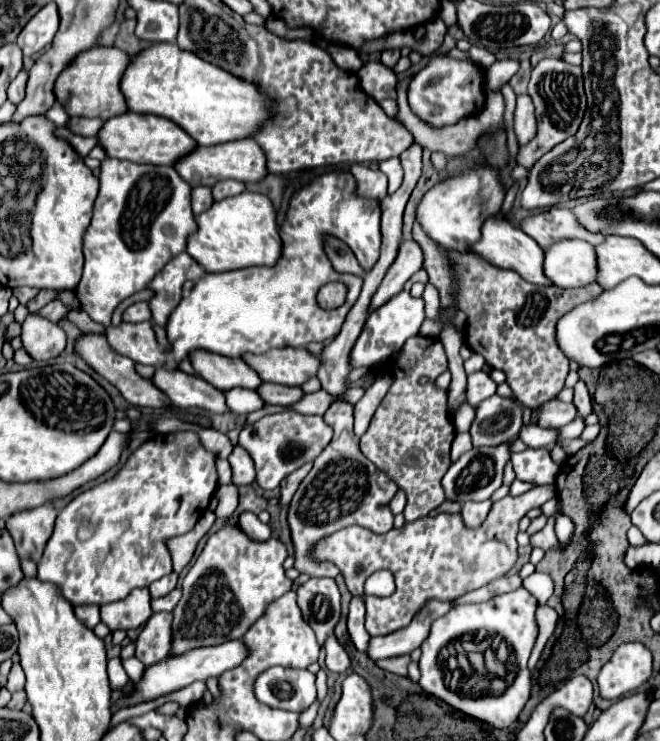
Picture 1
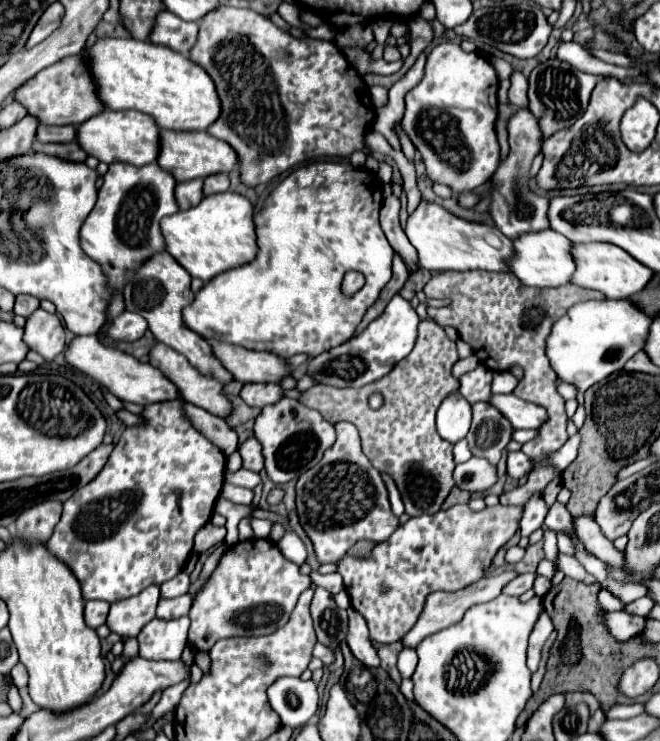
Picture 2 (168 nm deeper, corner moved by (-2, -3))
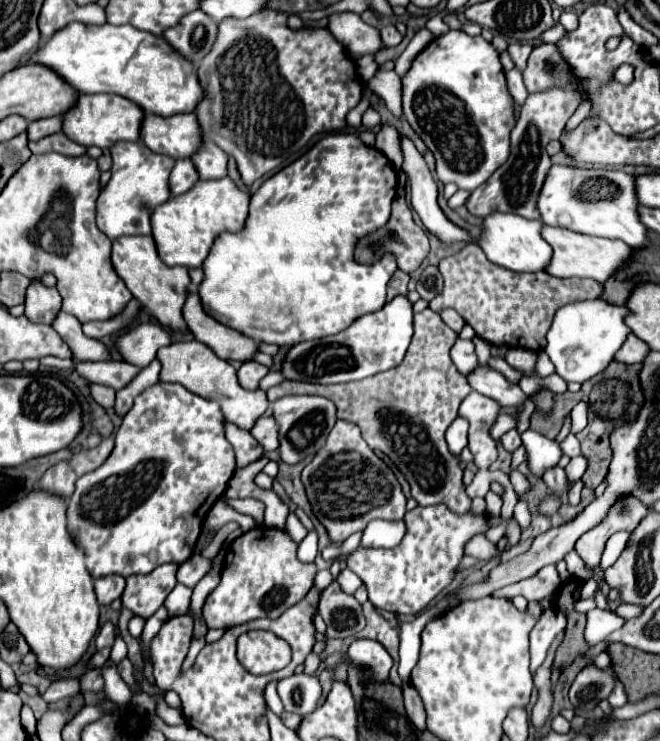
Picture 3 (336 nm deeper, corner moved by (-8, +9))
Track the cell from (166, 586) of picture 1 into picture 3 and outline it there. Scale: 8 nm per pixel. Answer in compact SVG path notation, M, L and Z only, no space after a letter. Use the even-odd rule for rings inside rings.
M194 554L184 564L178 566L176 578L178 578L180 584L184 584L188 588L194 588L208 570L210 570L210 560L202 558L200 554Z

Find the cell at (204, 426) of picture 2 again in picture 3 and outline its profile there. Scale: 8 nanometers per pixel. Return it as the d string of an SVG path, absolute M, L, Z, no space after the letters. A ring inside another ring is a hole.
M224 422L224 432L226 432L226 438L230 440L232 448L234 448L234 454L236 454L236 466L242 468L254 460L258 460L264 450L260 448L260 444L252 438L250 432L238 428L236 424L232 422Z

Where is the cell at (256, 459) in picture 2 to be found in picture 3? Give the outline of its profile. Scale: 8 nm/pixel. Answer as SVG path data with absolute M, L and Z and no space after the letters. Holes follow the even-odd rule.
M262 416L256 420L256 424L252 426L250 434L258 440L258 444L270 452L278 448L278 436L276 436L276 422L272 420L272 416Z

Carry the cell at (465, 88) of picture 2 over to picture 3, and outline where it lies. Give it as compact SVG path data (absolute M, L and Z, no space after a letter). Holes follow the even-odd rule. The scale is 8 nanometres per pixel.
M450 30L444 36L438 36L436 40L432 40L412 62L412 68L406 72L406 76L402 78L402 108L404 108L404 118L408 120L408 124L412 126L412 130L424 140L424 144L428 146L428 150L434 154L436 158L436 174L440 178L440 182L454 182L458 188L462 190L476 190L488 176L492 176L492 172L508 158L508 144L510 144L510 132L516 124L514 114L512 114L512 96L508 94L506 88L506 76L498 58L498 52L494 50L494 46L490 42L486 42L482 36L468 36L462 30Z

